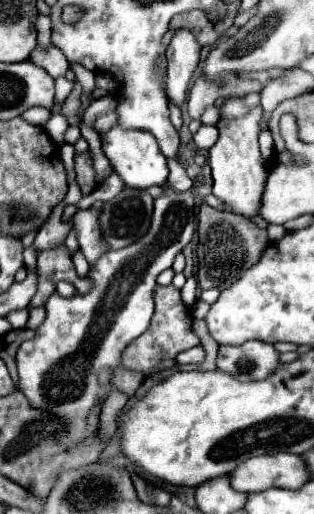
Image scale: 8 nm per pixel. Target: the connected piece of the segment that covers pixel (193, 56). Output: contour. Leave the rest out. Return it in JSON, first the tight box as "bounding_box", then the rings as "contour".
{"bounding_box":[166,28,202,104],"contour":[[[180,28],[174,32],[172,42],[166,50],[168,58],[168,96],[174,104],[182,104],[186,100],[186,90],[190,88],[190,78],[194,74],[194,66],[200,62],[202,46],[196,40],[196,34],[188,28]]]}

